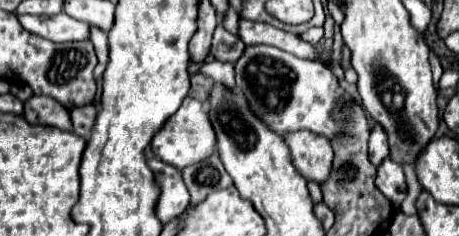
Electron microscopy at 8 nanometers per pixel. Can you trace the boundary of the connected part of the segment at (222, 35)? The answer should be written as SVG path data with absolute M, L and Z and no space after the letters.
M221 24L215 28L211 54L217 60L221 60L221 62L237 62L239 56L243 54L243 50L245 50L245 44L237 36L227 32Z

